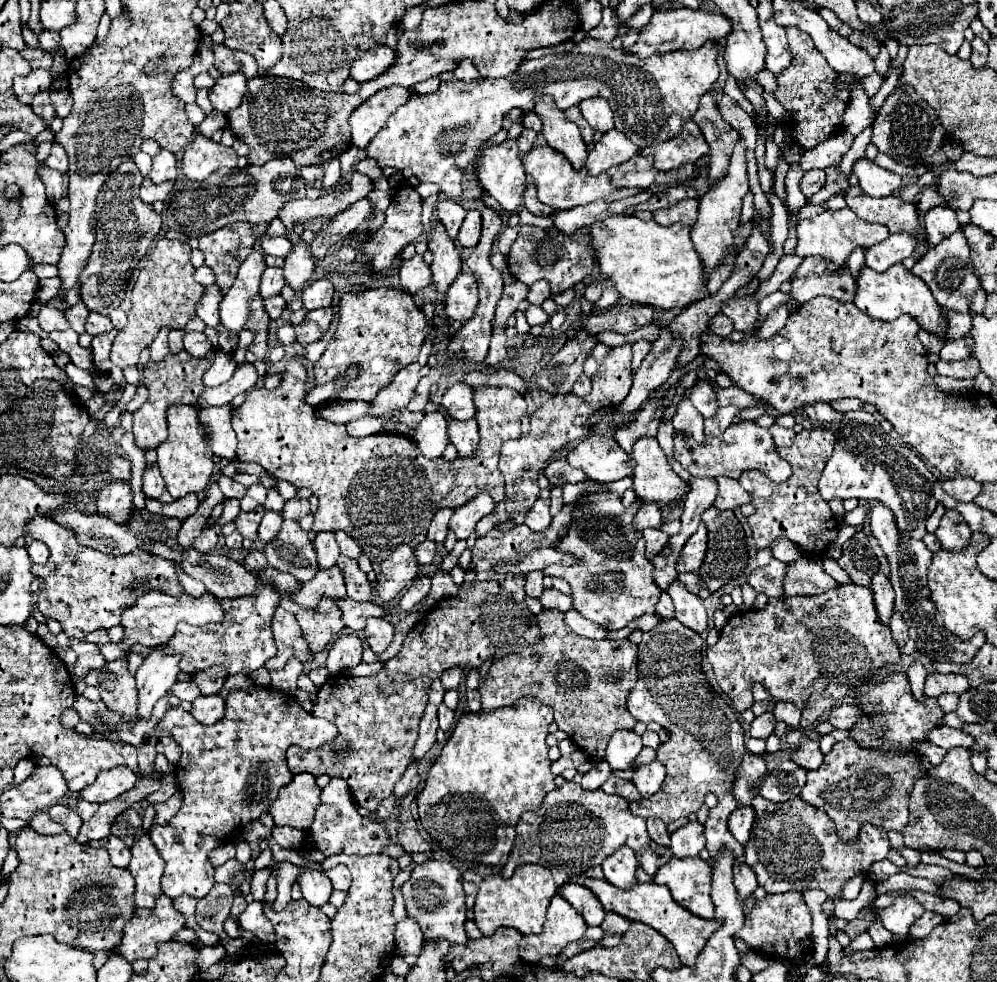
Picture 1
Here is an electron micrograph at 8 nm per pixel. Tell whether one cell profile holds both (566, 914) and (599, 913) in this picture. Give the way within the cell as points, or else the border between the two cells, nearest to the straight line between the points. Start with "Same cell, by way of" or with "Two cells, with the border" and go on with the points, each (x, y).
Two cells, with the border (558, 893), (581, 914), (588, 927)

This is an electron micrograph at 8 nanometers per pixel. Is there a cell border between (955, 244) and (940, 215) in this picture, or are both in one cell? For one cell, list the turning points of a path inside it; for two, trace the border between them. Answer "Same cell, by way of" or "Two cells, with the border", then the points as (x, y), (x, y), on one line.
Two cells, with the border (928, 245), (936, 246), (941, 240), (961, 229)

